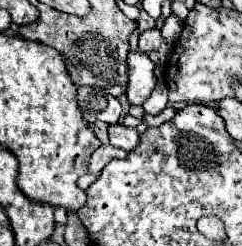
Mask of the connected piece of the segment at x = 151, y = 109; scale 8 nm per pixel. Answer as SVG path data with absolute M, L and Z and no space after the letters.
M157 79L157 85L155 85L153 93L149 95L149 99L143 103L143 109L149 115L157 115L165 107L167 107L167 85L165 85L165 81Z

